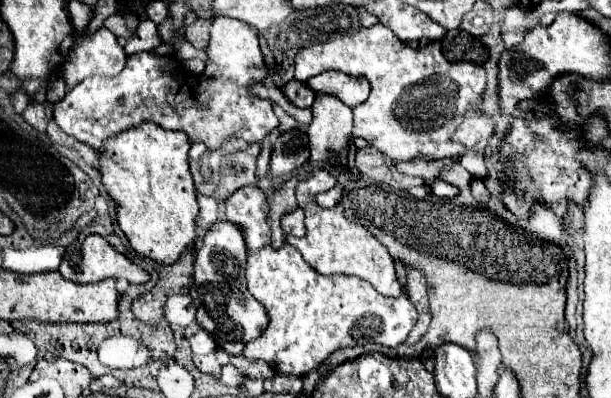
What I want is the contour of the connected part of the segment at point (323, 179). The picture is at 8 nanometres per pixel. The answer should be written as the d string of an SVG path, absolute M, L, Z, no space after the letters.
M316 172L310 180L300 182L296 186L298 204L306 212L306 236L304 238L286 236L286 242L290 246L294 246L302 254L302 258L318 274L324 274L324 276L334 276L334 274L358 276L358 278L370 282L382 296L398 298L402 294L402 288L400 288L400 284L396 280L394 262L392 262L390 254L386 254L388 250L384 250L384 246L376 238L372 238L372 234L368 234L368 230L364 230L360 224L348 222L344 218L344 214L340 214L340 208L324 210L324 208L320 208L320 206L316 206L312 202L312 196L316 192L334 188L334 182L336 180L332 178L332 174L328 174L328 172Z

